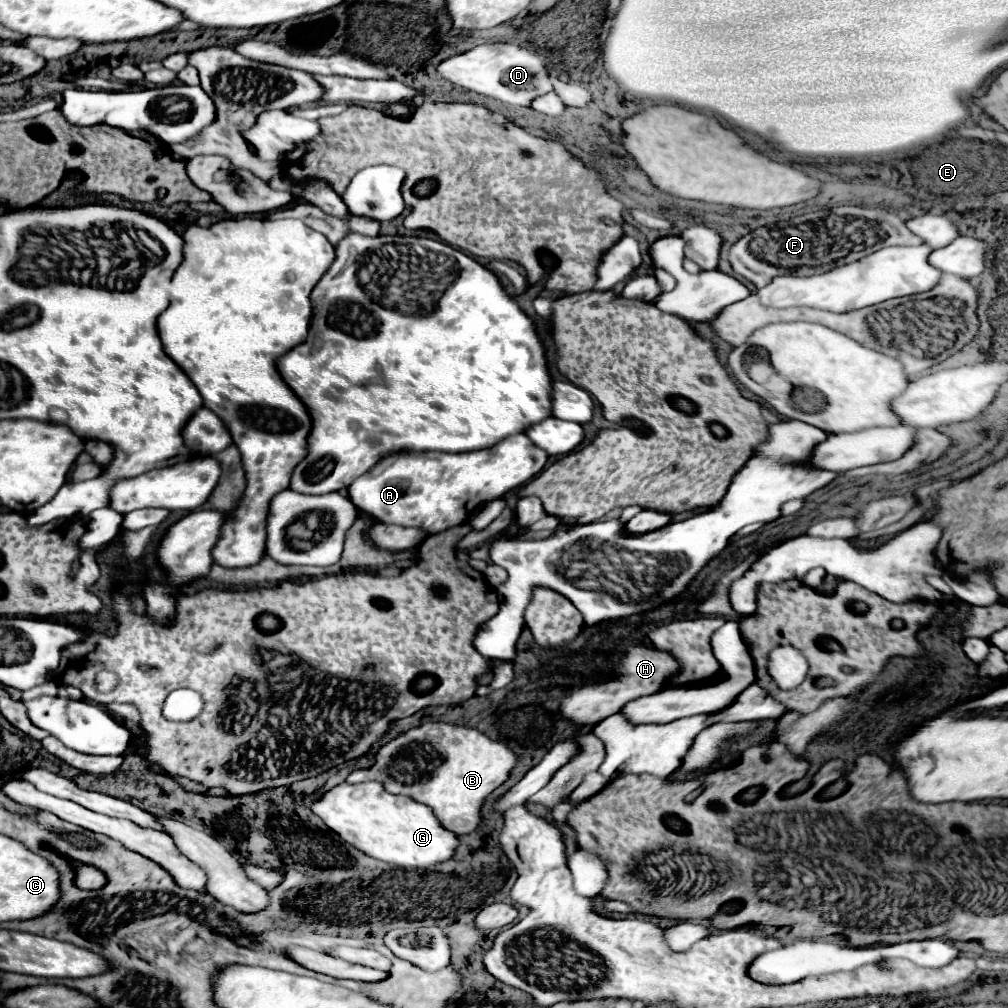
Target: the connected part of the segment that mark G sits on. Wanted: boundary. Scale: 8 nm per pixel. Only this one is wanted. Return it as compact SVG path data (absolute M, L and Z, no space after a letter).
M374 781L356 785L340 783L314 801L310 809L346 843L396 867L428 869L450 859L458 847L458 837L446 831L426 805L416 803L410 797L386 793L386 789Z

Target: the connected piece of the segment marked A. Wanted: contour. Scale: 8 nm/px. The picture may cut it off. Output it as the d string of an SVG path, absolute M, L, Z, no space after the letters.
M526 435L506 437L498 445L468 453L400 451L380 459L370 471L348 487L350 501L382 523L422 527L436 535L464 523L484 501L494 501L528 483L544 465L548 455Z

